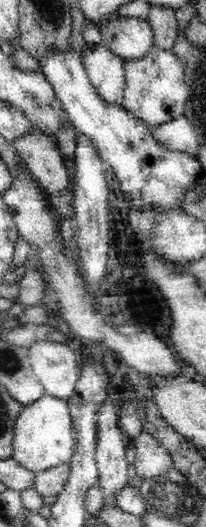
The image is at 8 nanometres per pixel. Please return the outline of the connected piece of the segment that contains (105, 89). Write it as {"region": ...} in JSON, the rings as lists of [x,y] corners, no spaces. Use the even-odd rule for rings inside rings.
{"region":[[[103,45],[84,49],[84,52],[86,52],[85,71],[99,97],[108,105],[122,108],[126,83],[125,61]]]}

